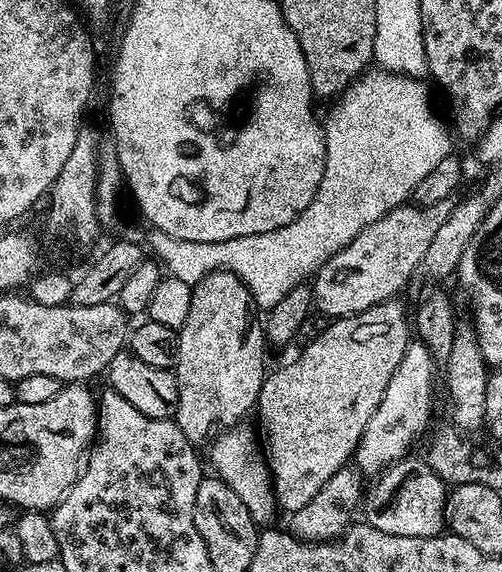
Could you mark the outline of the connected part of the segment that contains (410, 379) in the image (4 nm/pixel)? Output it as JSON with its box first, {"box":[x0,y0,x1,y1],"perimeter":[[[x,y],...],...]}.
{"box":[354,340,436,476],"perimeter":[[[412,340],[405,356],[397,365],[396,372],[388,382],[384,396],[377,405],[376,412],[368,422],[355,450],[354,464],[366,476],[377,476],[392,463],[405,457],[422,433],[430,418],[432,408],[432,388],[436,365],[426,345]]]}

